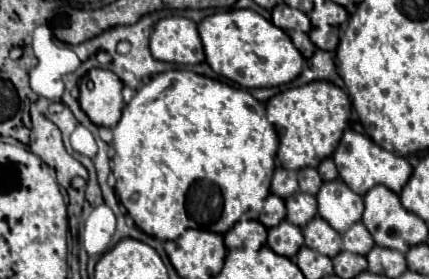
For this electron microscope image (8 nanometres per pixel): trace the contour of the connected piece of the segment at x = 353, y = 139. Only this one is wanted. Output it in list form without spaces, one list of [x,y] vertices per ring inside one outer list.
[[[347,129],[343,133],[343,139],[333,155],[333,161],[337,165],[339,177],[347,183],[349,189],[357,191],[357,195],[365,195],[375,185],[385,185],[393,193],[401,193],[401,187],[407,183],[413,167],[407,163],[405,157],[393,155],[391,151],[385,151],[383,147],[375,145],[371,139],[367,139],[361,133],[355,133],[353,129]]]

